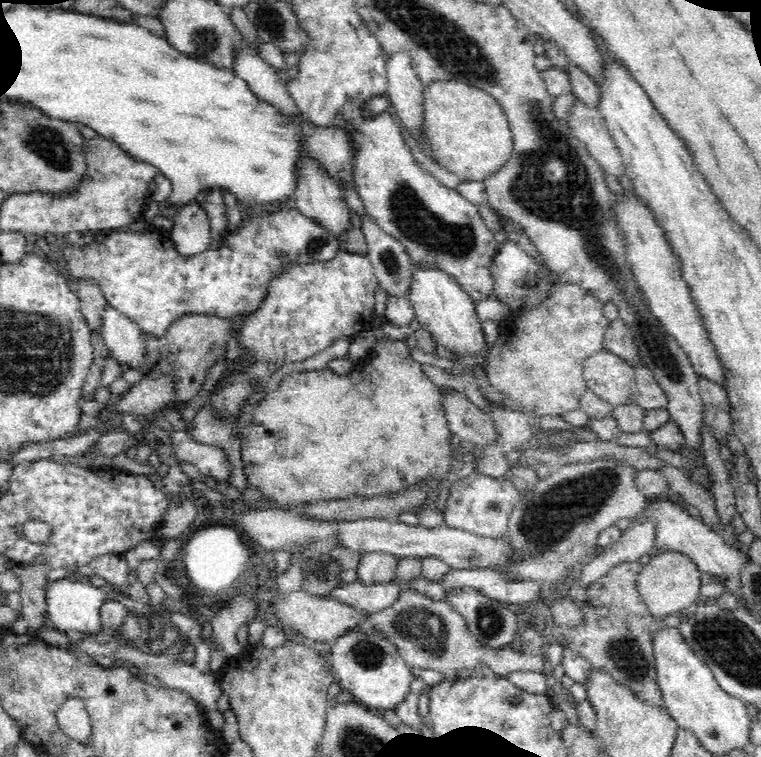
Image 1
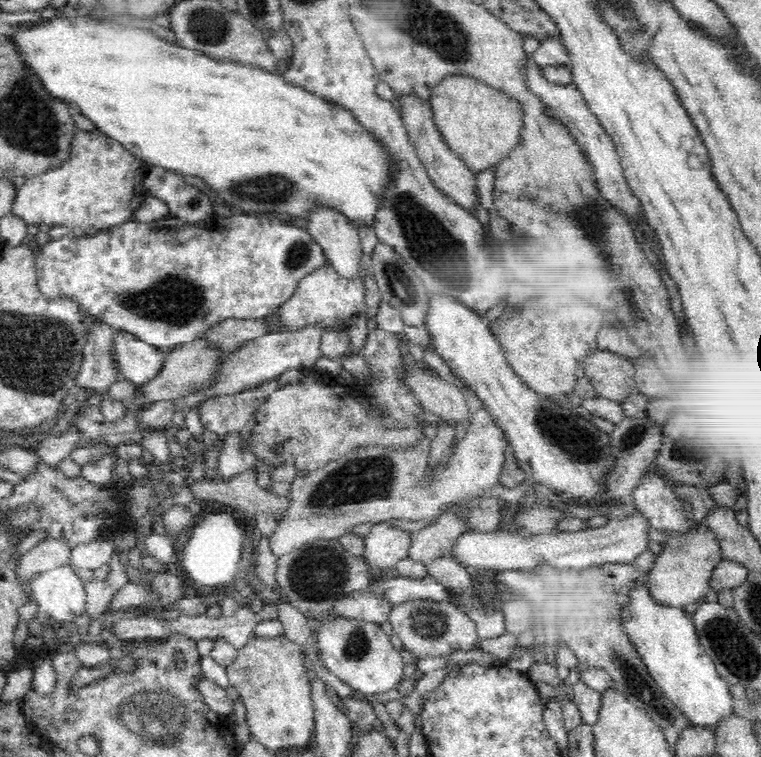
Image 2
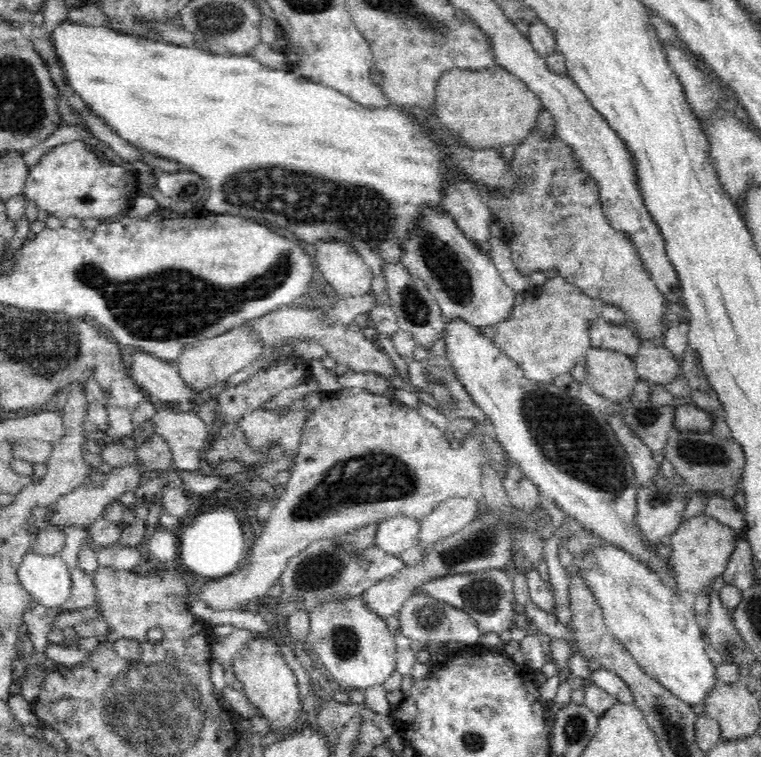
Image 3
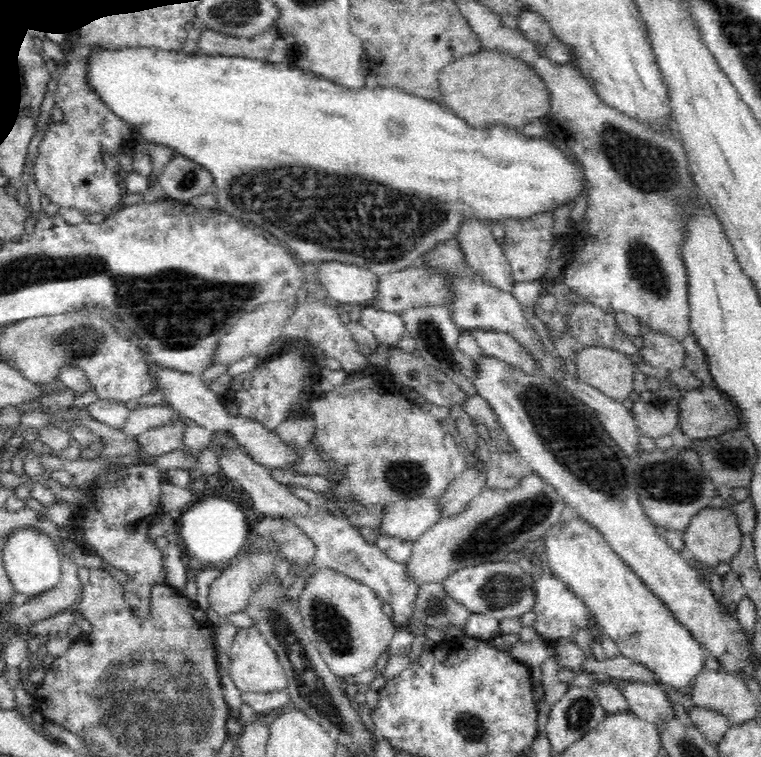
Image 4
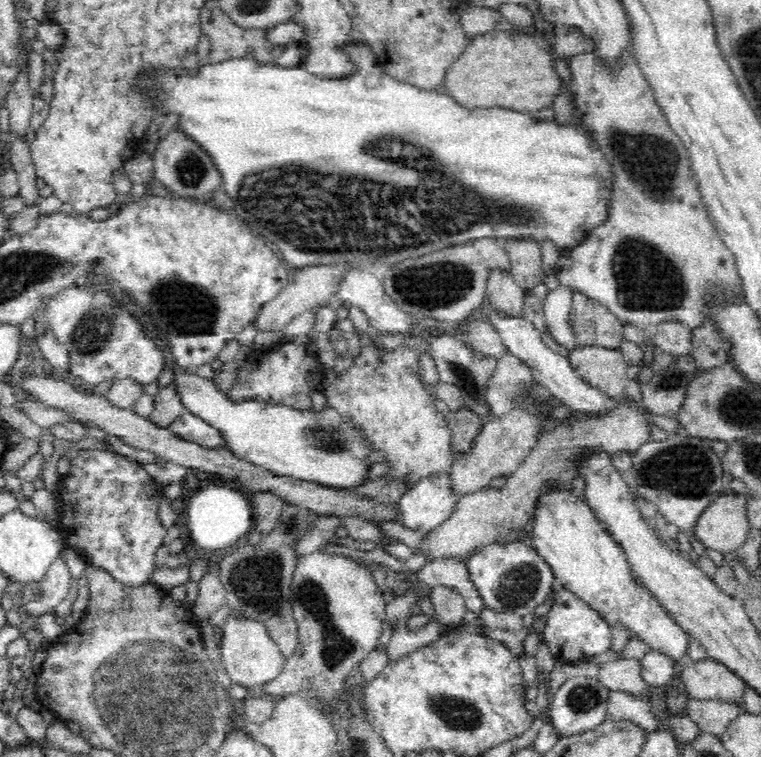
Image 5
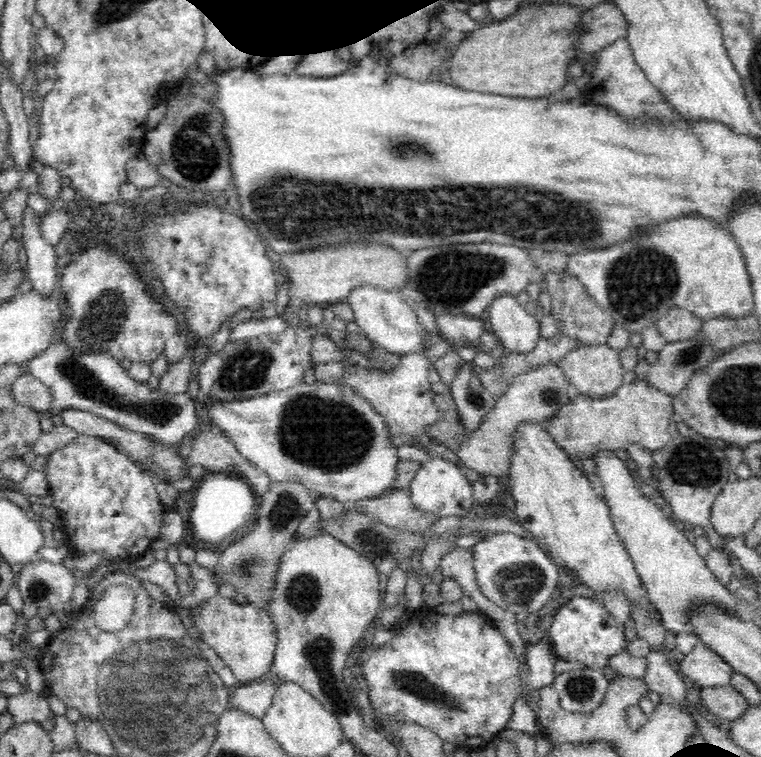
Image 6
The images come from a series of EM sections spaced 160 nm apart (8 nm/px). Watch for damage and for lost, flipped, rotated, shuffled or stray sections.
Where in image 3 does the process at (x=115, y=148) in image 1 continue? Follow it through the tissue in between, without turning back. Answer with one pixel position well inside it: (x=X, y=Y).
(x=72, y=181)

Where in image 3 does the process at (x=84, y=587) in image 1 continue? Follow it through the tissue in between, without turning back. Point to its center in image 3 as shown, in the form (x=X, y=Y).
(x=48, y=579)

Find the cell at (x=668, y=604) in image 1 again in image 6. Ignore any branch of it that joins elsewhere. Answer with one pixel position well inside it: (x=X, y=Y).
(x=739, y=508)

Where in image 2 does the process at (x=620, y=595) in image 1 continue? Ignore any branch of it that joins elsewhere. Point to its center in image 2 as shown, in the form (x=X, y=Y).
(x=596, y=631)

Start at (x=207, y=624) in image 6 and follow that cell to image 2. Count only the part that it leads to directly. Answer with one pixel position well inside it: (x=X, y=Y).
(x=271, y=675)

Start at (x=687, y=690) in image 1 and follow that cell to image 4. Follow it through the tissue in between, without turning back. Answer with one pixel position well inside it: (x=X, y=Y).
(x=646, y=631)

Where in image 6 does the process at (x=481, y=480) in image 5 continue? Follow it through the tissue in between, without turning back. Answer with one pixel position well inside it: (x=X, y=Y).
(x=535, y=397)

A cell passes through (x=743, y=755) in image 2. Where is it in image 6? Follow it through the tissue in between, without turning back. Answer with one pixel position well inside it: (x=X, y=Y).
(x=704, y=668)

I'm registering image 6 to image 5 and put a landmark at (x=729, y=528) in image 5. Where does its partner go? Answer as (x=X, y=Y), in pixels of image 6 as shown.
(x=729, y=528)

